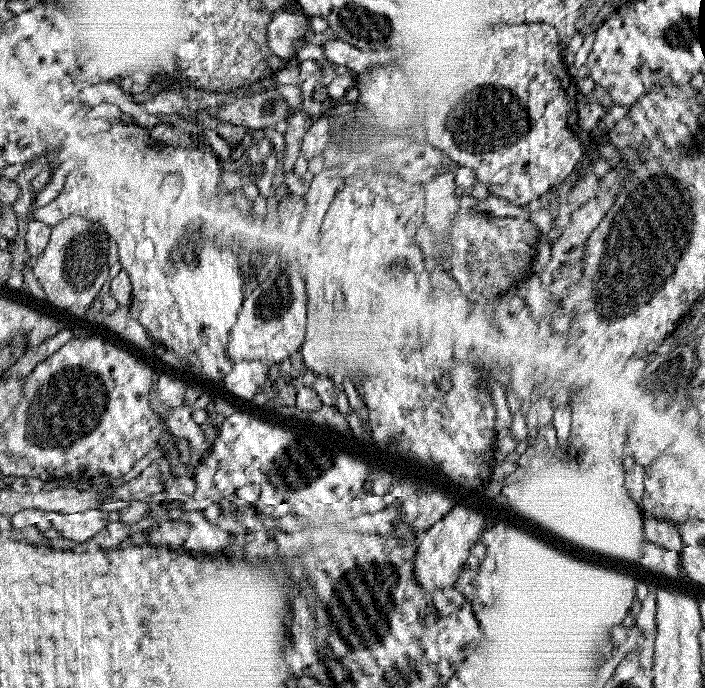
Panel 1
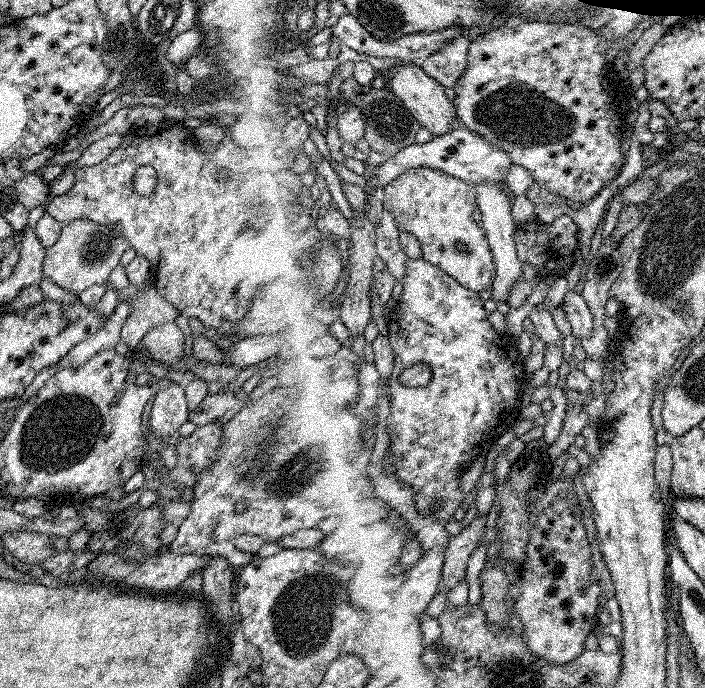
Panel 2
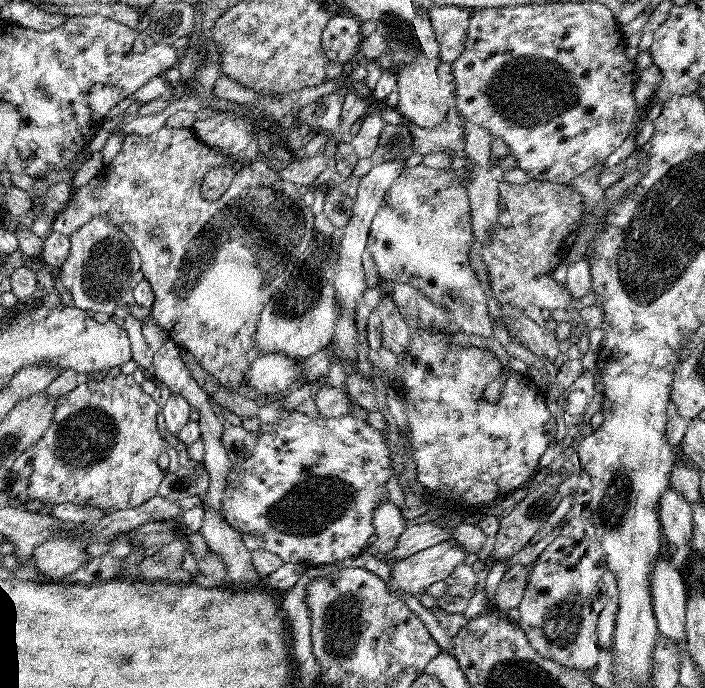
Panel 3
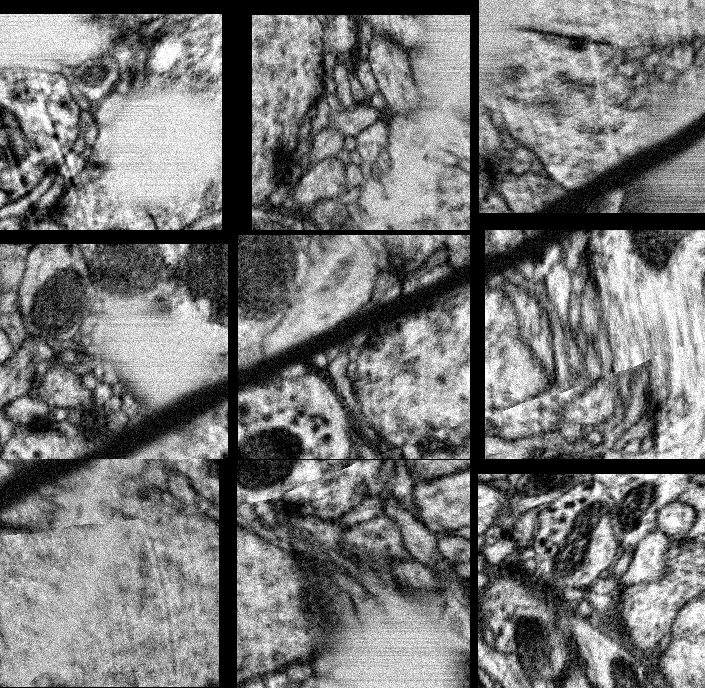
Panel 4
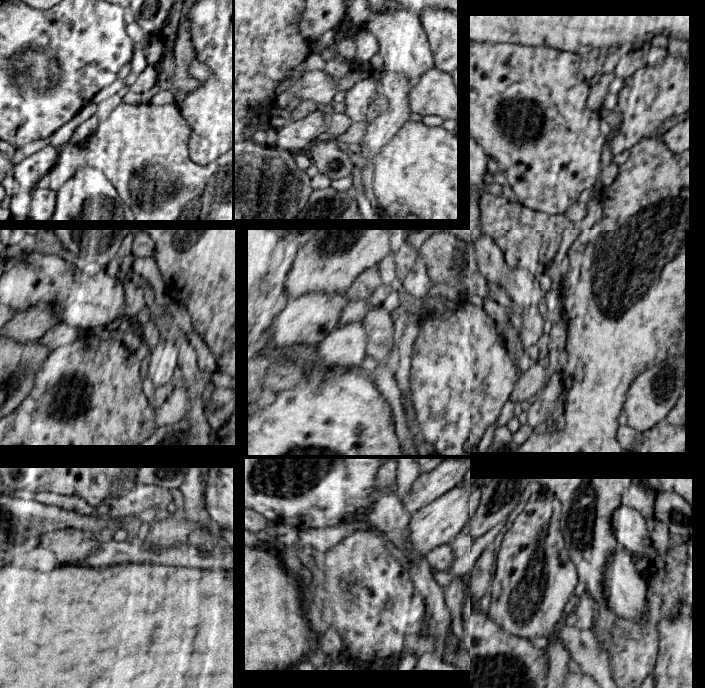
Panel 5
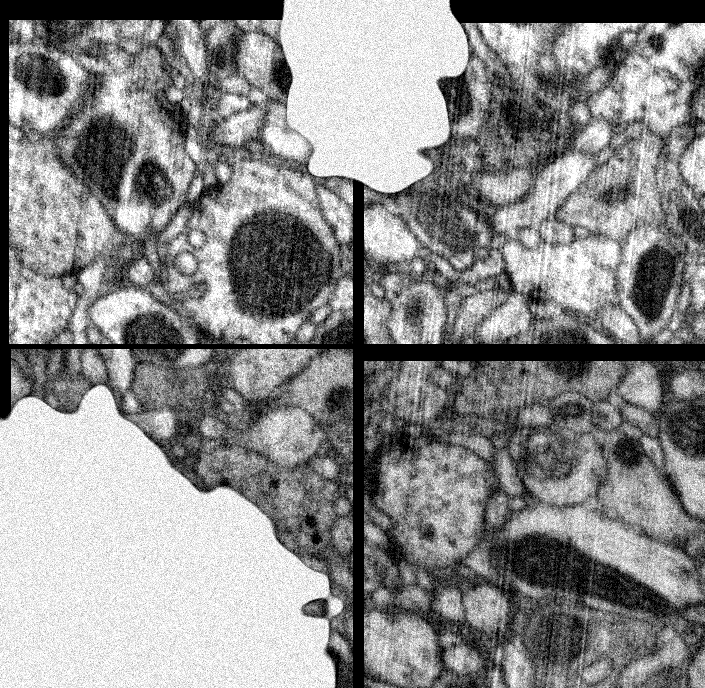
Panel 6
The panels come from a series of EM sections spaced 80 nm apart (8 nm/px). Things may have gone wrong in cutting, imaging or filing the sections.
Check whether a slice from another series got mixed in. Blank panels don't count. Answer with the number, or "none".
6

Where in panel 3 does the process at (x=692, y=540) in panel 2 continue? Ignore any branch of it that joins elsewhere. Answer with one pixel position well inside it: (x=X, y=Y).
(x=676, y=517)

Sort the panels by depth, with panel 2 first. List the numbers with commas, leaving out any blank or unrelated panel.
2, 1, 3, 5, 4

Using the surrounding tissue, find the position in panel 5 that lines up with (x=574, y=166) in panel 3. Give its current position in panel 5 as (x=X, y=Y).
(x=559, y=199)

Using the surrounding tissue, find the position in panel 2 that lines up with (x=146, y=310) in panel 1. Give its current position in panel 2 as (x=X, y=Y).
(x=168, y=290)

